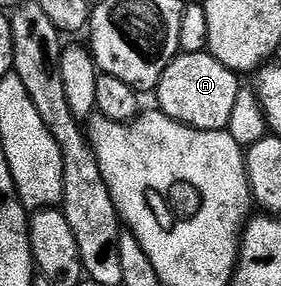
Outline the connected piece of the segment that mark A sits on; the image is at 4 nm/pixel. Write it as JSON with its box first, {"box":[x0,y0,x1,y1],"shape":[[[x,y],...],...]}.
{"box":[155,51,243,131],"shape":[[[205,51],[199,53],[178,54],[176,59],[167,65],[159,81],[155,98],[156,106],[168,119],[179,121],[188,127],[200,131],[224,131],[231,121],[235,99],[243,88],[238,72],[227,69],[214,55]]]}

